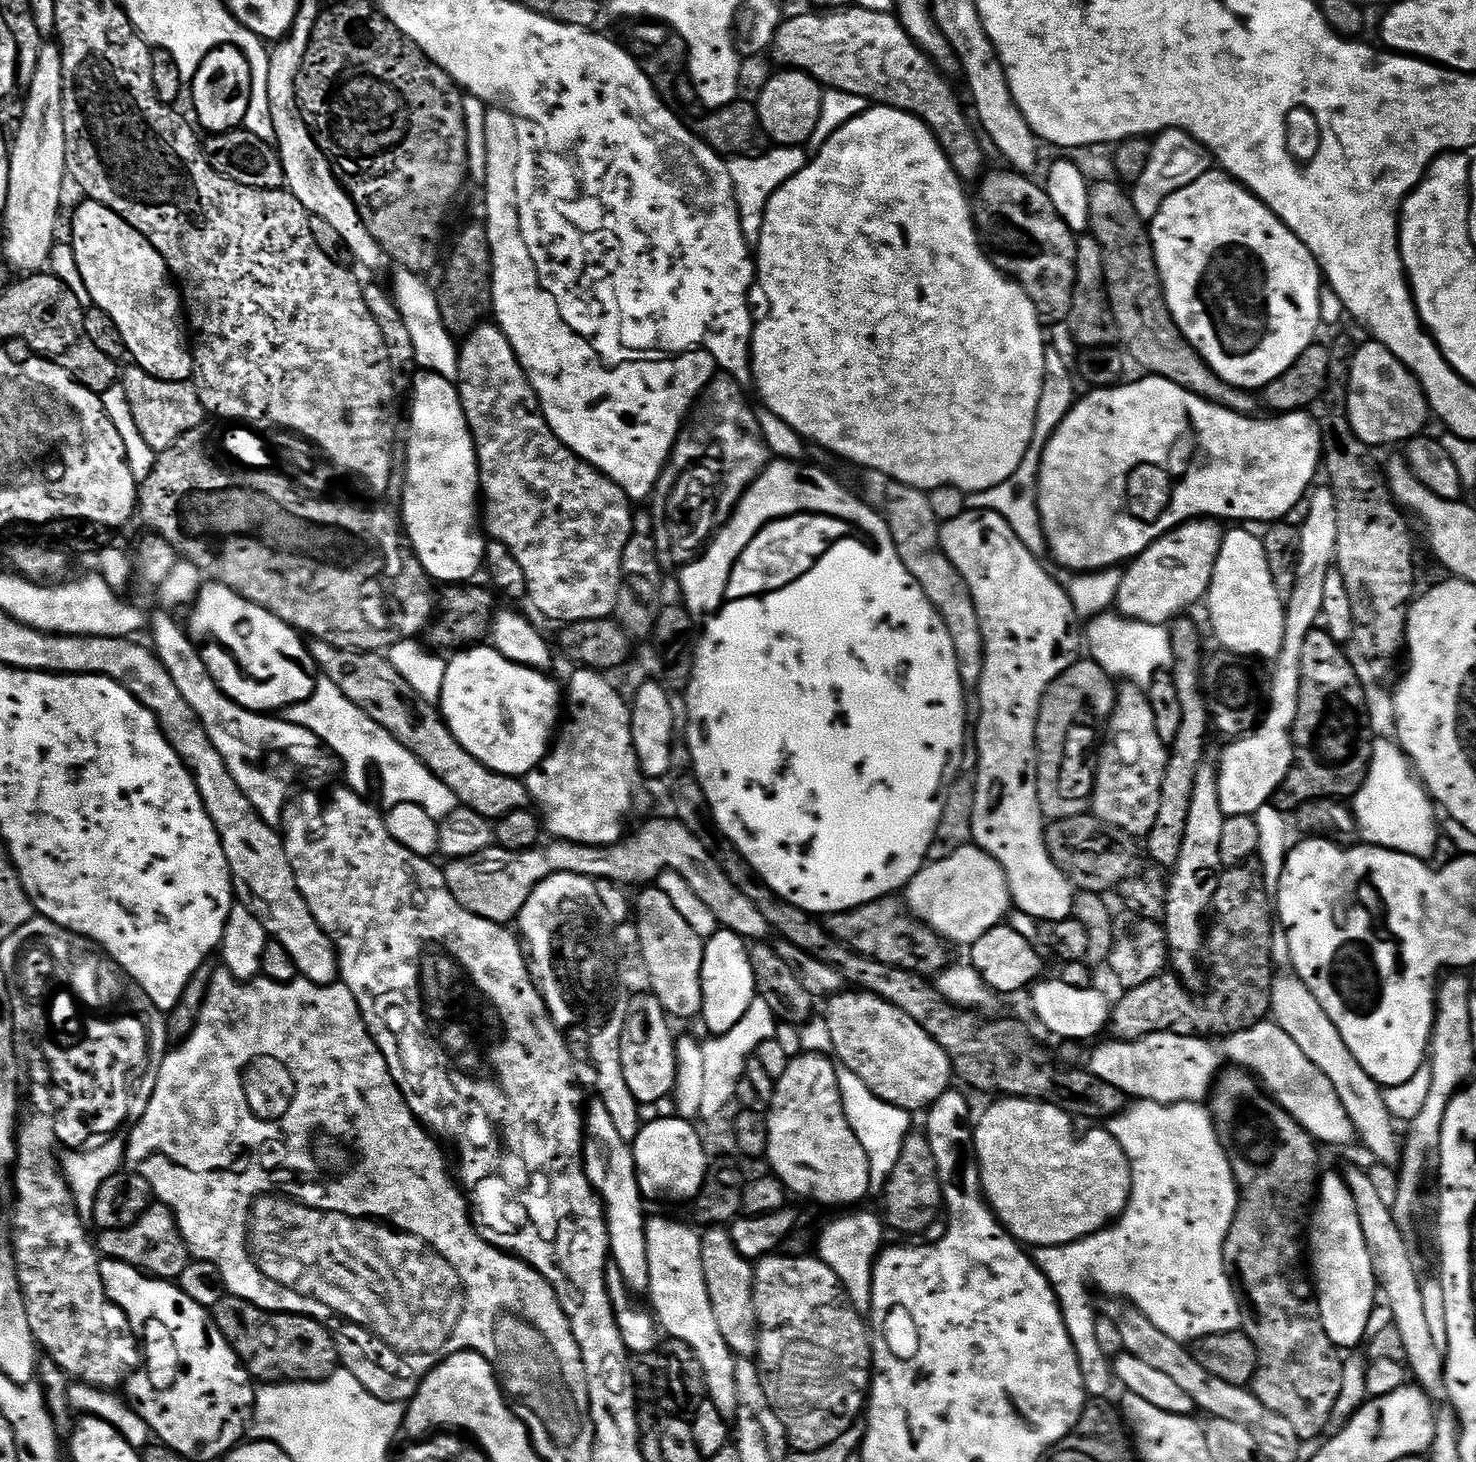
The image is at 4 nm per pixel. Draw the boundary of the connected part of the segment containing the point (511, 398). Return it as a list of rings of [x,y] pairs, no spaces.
[[[482,322],[469,336],[463,337],[459,345],[460,361],[458,362],[458,387],[460,390],[460,405],[466,414],[468,428],[472,432],[472,441],[476,443],[476,461],[480,467],[480,490],[482,493],[482,524],[491,539],[502,542],[510,554],[514,554],[518,566],[522,566],[522,574],[526,574],[528,583],[527,599],[548,620],[560,620],[565,625],[582,622],[583,620],[606,619],[615,613],[620,589],[620,567],[622,566],[622,550],[626,550],[626,542],[632,533],[633,505],[628,495],[610,478],[606,478],[592,465],[579,460],[572,451],[552,431],[544,417],[544,411],[536,397],[532,384],[528,381],[520,359],[514,354],[506,334],[495,322]]]

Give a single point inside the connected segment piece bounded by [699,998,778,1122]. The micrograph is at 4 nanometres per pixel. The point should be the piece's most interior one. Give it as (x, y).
(724, 1058)

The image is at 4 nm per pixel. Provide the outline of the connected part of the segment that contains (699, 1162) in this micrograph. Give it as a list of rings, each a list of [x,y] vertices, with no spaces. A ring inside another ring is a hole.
[[[672,1116],[652,1120],[649,1124],[647,1121],[641,1127],[635,1140],[631,1141],[638,1182],[642,1196],[649,1201],[652,1199],[692,1202],[703,1188],[710,1159],[703,1150],[702,1138],[699,1137],[697,1125],[687,1119]]]

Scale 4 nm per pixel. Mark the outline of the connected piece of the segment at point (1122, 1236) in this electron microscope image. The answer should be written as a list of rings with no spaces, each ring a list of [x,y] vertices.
[[[1136,1100],[1129,1103],[1123,1112],[1118,1113],[1117,1116],[1113,1116],[1111,1120],[1107,1121],[1106,1130],[1115,1138],[1118,1146],[1122,1146],[1122,1150],[1130,1162],[1132,1193],[1128,1199],[1126,1210],[1115,1222],[1100,1232],[1090,1234],[1073,1244],[1063,1244],[1057,1248],[1038,1248],[1034,1252],[1036,1265],[1044,1271],[1046,1278],[1052,1284],[1052,1289],[1056,1291],[1056,1297],[1060,1300],[1063,1320],[1066,1322],[1067,1332],[1070,1334],[1071,1341],[1074,1342],[1079,1365],[1082,1366],[1084,1388],[1087,1390],[1089,1397],[1096,1400],[1108,1397],[1106,1395],[1109,1394],[1112,1384],[1114,1385],[1114,1374],[1111,1363],[1102,1354],[1101,1346],[1099,1346],[1096,1340],[1096,1330],[1094,1329],[1096,1308],[1090,1305],[1092,1300],[1089,1292],[1086,1290],[1086,1285],[1089,1283],[1097,1284],[1105,1292],[1103,1294],[1105,1297],[1119,1298],[1135,1305],[1146,1318],[1150,1318],[1154,1326],[1158,1326],[1159,1330],[1162,1330],[1163,1333],[1181,1342],[1195,1342],[1219,1332],[1234,1332],[1242,1324],[1240,1297],[1237,1289],[1234,1287],[1232,1277],[1229,1276],[1227,1268],[1224,1267],[1224,1243],[1226,1242],[1226,1234],[1230,1234],[1230,1226],[1236,1217],[1236,1208],[1240,1204],[1240,1190],[1236,1186],[1236,1178],[1232,1173],[1228,1155],[1224,1153],[1224,1147],[1220,1145],[1220,1139],[1212,1121],[1211,1111],[1200,1104],[1159,1104],[1153,1100]]]

